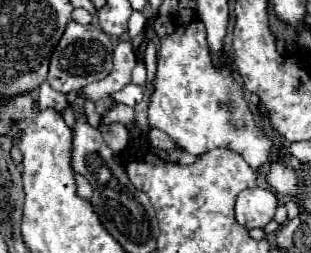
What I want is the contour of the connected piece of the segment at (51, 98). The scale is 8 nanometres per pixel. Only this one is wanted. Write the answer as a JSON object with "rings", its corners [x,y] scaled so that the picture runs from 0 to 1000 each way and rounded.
{"rings":[[[141,324],[141,332],[122,348],[122,387],[116,387],[116,395],[122,395],[122,403],[116,403],[116,419],[122,419],[129,435],[141,435],[141,427],[206,435],[206,427],[219,419],[219,403],[212,403],[212,379],[206,379],[199,364],[180,364],[180,356],[167,356],[154,324]]]}

